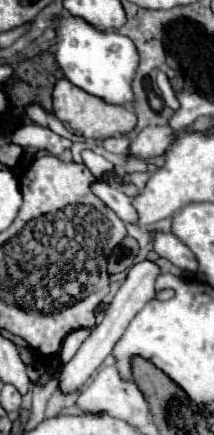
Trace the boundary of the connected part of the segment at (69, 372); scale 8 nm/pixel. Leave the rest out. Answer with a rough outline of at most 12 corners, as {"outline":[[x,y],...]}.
{"outline":[[151,260],[129,268],[101,324],[67,364],[55,366],[63,394],[83,388],[131,318],[155,300]]}

